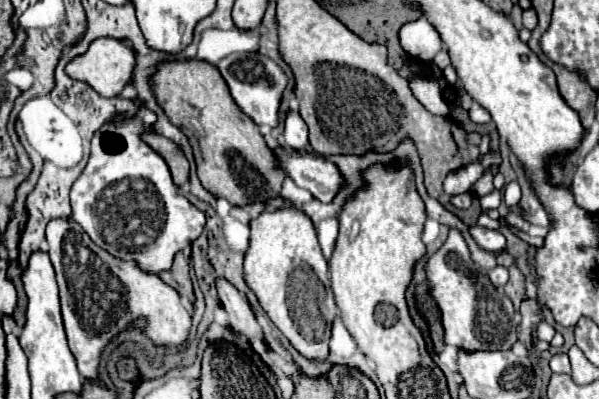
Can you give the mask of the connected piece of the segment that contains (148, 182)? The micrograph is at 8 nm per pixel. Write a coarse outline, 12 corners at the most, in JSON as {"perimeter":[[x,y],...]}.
{"perimeter":[[156,116],[104,124],[72,186],[100,248],[158,274],[202,234],[140,140]]}

